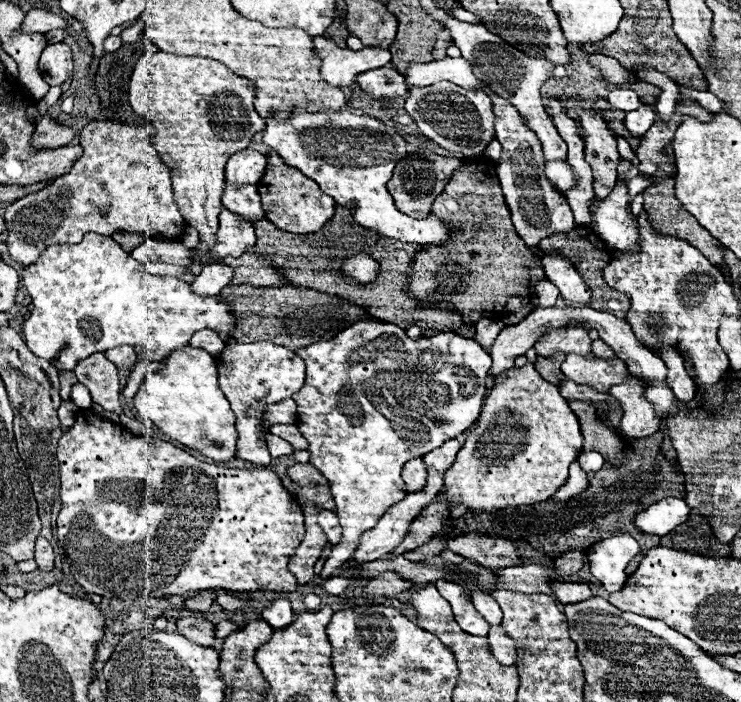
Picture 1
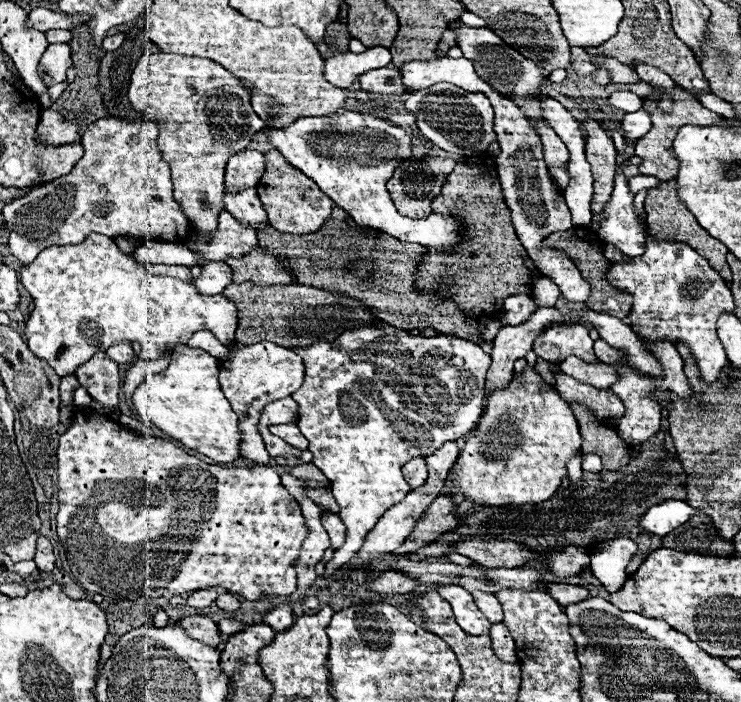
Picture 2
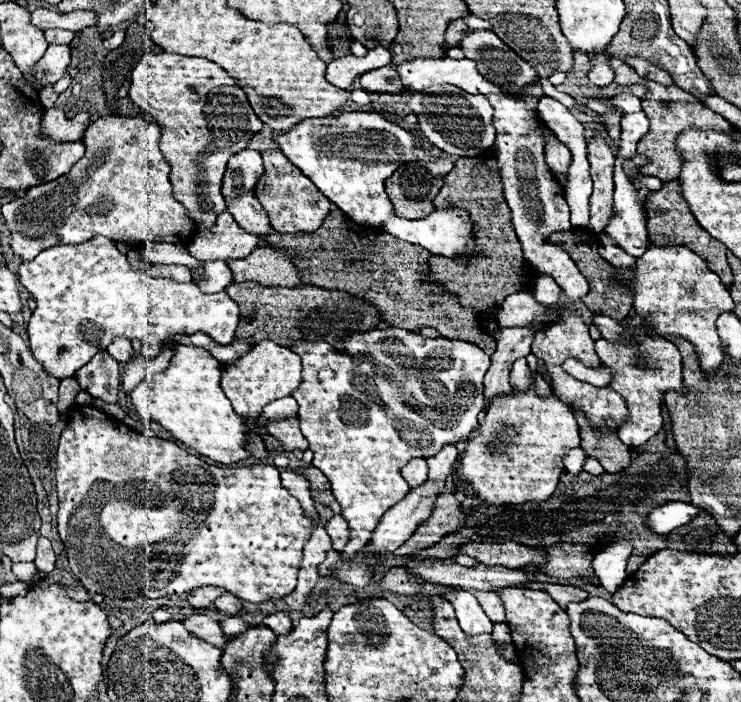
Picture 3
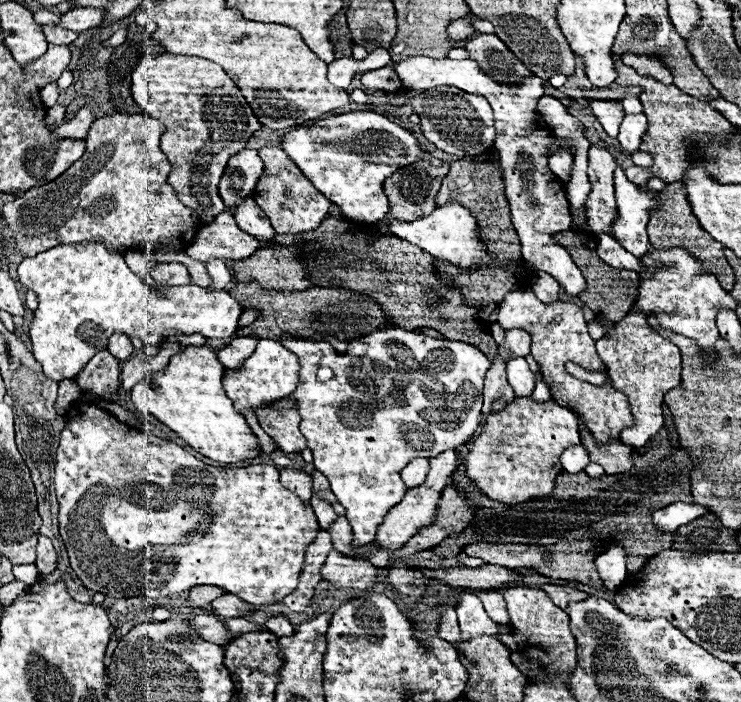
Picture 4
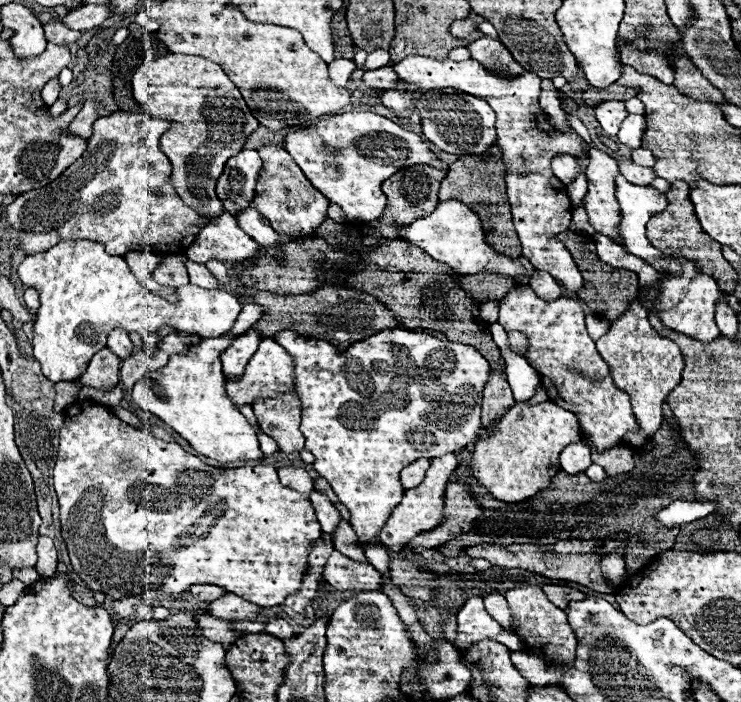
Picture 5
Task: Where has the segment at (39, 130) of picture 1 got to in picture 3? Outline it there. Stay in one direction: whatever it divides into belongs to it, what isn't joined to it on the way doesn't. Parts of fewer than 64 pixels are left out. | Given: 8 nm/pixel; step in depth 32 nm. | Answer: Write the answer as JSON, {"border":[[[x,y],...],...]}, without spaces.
{"border":[[[48,108],[44,112],[44,120],[42,120],[42,130],[44,134],[48,134],[54,142],[76,142],[84,138],[84,132],[90,124],[90,112],[88,110],[80,110],[72,120],[66,120],[63,108]]]}

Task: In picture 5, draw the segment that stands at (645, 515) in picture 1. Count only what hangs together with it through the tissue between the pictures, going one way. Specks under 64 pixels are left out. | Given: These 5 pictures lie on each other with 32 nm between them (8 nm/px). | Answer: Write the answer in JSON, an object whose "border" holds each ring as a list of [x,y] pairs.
{"border":[[[674,500],[668,508],[664,508],[656,518],[666,526],[680,526],[692,520],[700,520],[708,514],[714,514],[718,508],[716,502],[688,502],[688,500]]]}

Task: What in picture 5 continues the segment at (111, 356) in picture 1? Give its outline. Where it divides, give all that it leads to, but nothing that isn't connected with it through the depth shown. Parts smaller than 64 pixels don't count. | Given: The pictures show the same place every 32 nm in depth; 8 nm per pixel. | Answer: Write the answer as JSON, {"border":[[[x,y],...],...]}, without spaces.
{"border":[[[114,328],[110,334],[108,334],[108,344],[106,344],[116,356],[120,356],[122,360],[128,358],[134,350],[134,344],[130,342],[128,338],[128,332],[122,330],[122,328]]]}

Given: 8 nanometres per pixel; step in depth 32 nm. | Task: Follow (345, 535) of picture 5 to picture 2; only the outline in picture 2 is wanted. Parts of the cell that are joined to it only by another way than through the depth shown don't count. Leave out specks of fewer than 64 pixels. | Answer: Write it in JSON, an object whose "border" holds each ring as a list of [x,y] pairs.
{"border":[[[326,514],[320,518],[322,526],[326,528],[330,540],[332,540],[332,548],[342,548],[344,544],[344,522],[340,520],[338,514]]]}

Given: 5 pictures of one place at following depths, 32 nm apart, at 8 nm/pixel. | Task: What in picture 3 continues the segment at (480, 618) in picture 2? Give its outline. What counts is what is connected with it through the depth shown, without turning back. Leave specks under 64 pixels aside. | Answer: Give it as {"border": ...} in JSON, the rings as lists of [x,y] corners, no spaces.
{"border":[[[448,588],[448,592],[444,596],[446,596],[446,600],[452,602],[460,628],[468,638],[478,636],[478,634],[492,634],[494,622],[488,616],[484,616],[482,606],[470,592],[466,592],[462,588]]]}

